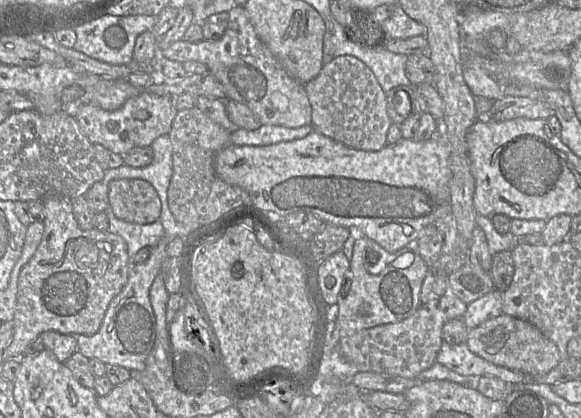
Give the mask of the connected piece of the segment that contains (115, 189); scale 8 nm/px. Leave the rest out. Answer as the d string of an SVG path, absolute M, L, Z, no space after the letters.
M117 179L108 184L109 207L123 221L149 224L160 219L162 204L154 186L143 179Z

